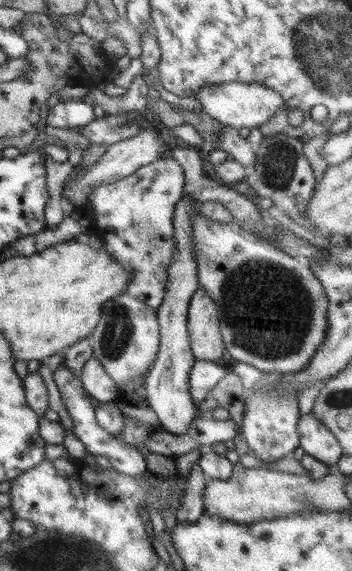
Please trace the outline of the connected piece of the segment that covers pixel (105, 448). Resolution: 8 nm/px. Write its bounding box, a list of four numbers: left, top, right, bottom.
[53,365,147,475]

